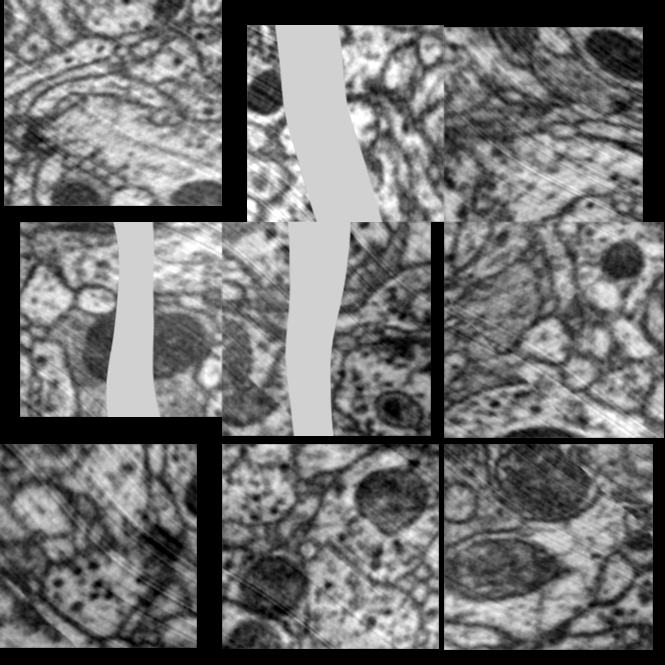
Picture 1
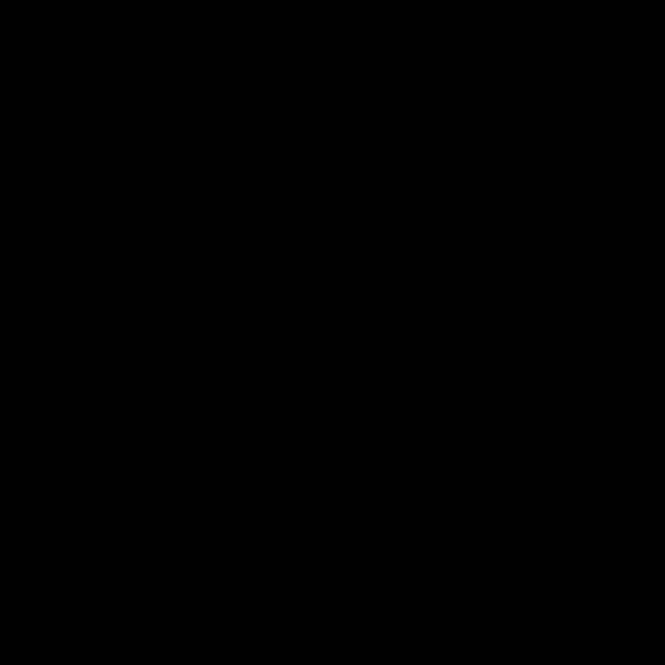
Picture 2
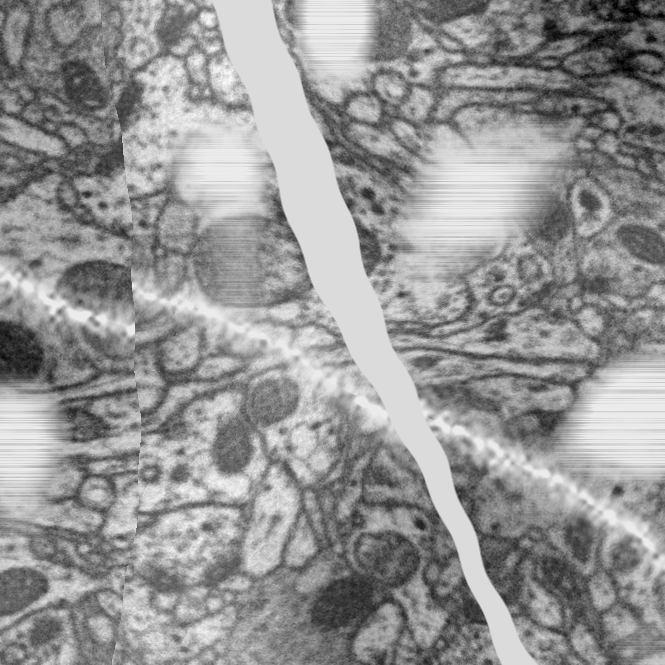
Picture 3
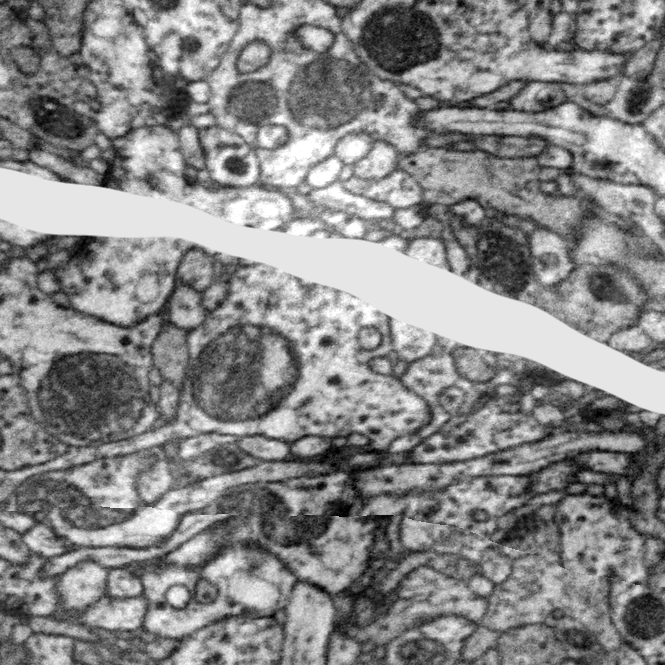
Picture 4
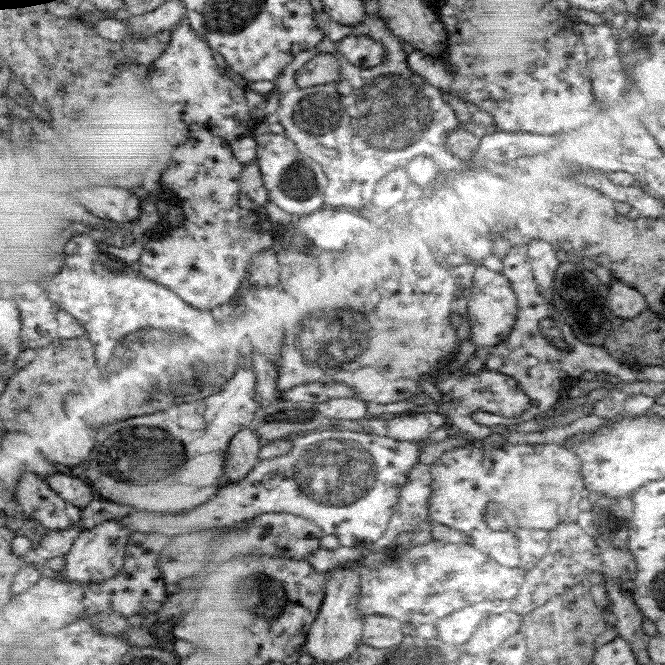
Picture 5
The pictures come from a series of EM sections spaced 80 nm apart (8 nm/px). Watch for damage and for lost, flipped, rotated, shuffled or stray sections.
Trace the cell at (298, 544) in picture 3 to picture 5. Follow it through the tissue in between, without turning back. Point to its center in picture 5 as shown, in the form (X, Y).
(380, 632)

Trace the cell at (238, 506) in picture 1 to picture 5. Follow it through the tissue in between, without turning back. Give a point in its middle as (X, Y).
(140, 589)

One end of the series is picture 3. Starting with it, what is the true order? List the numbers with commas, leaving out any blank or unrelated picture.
3, 4, 5, 1

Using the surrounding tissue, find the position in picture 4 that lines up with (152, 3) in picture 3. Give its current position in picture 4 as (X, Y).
(132, 78)

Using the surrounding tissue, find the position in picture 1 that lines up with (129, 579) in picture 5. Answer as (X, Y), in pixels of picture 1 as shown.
(258, 480)

